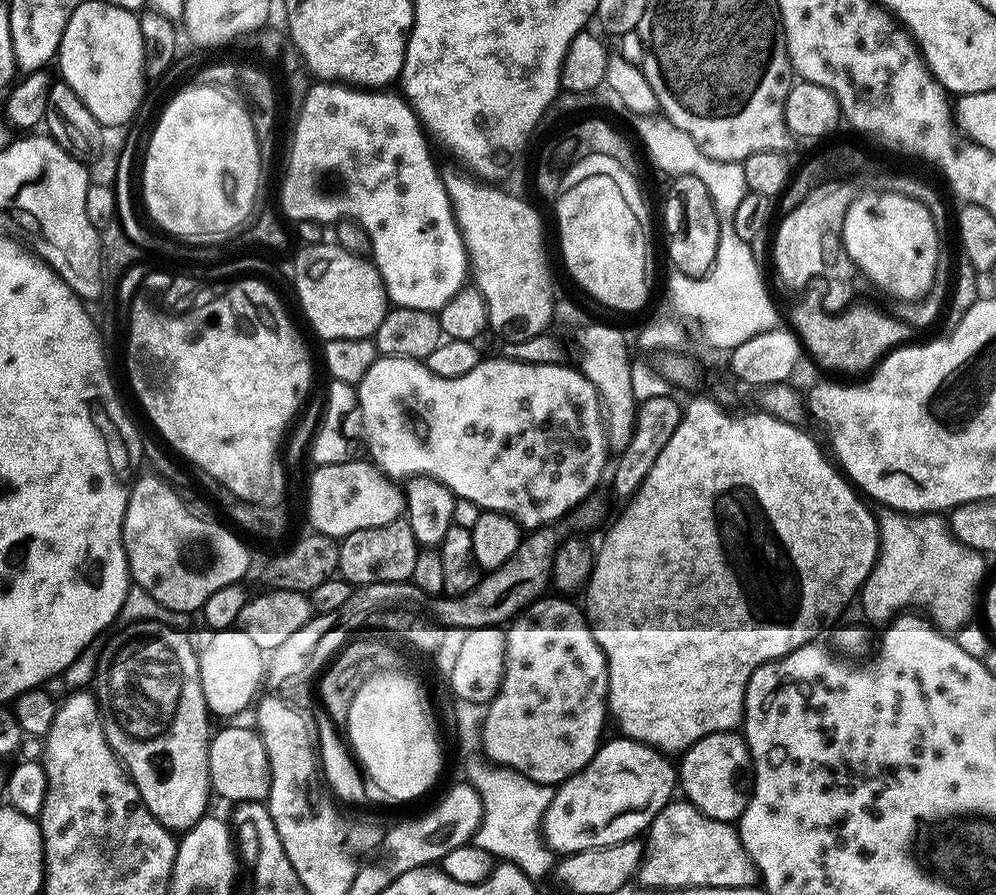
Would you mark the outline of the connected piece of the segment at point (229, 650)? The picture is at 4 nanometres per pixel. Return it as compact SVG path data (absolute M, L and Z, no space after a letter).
M216 630L211 635L208 645L198 652L202 694L213 717L233 718L240 712L249 711L250 705L257 699L261 691L260 679L264 680L266 676L266 652L254 646L250 634L242 630Z

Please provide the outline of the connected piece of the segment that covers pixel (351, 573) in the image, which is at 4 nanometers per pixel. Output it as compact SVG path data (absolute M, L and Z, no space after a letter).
M401 518L386 526L374 526L370 530L354 530L354 534L339 541L338 572L353 586L372 583L402 583L411 581L415 560L422 548L416 543L407 519Z

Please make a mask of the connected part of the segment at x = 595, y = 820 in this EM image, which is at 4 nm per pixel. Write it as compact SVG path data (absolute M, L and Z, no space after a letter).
M627 738L619 739L605 739L592 761L581 772L556 788L556 797L552 799L547 814L544 815L542 829L544 839L553 853L571 854L635 840L647 833L652 819L673 799L672 791L676 792L678 788L678 772L674 764L668 761L671 759L648 744Z

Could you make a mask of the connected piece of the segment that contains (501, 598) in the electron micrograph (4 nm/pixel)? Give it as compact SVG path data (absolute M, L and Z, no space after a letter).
M547 527L527 533L514 555L502 566L491 569L476 588L466 595L435 599L430 611L436 616L436 622L443 627L460 628L459 630L465 632L500 626L511 621L534 600L539 599L545 593L545 588L548 588L552 573L552 555L558 543L558 536L552 531L554 530Z

